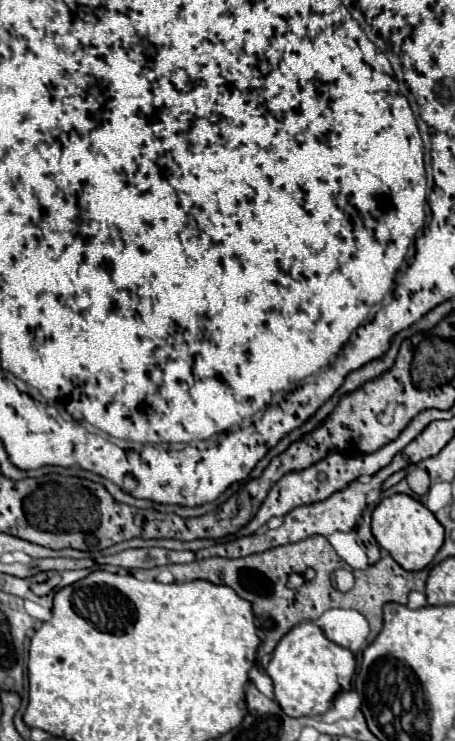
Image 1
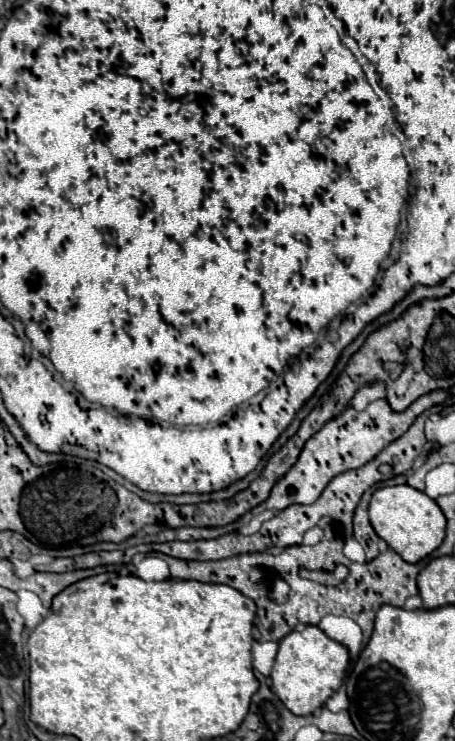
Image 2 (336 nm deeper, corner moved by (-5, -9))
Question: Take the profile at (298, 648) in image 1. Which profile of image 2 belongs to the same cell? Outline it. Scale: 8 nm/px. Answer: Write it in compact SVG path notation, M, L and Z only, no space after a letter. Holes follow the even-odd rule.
M307 625L291 631L279 641L279 653L271 671L271 687L293 715L311 715L341 687L347 663L349 651L341 643L329 639L319 627Z

